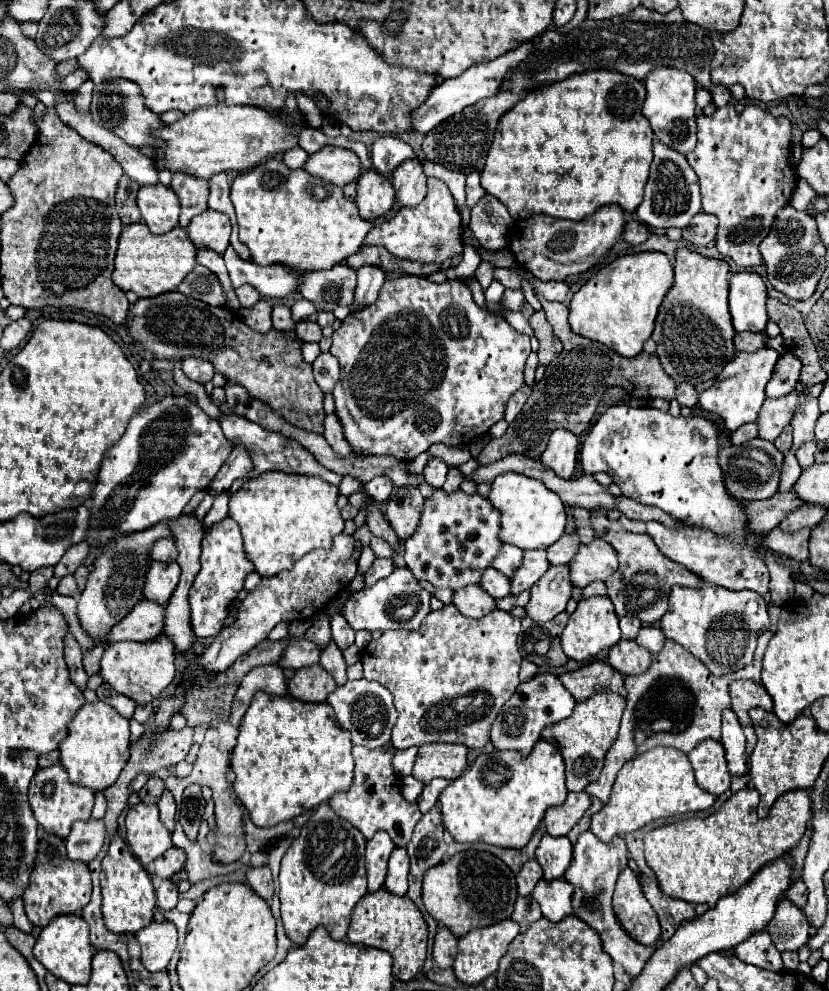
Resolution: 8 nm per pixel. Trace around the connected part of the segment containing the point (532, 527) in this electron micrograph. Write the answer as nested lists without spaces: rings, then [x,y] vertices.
[[[505,472],[499,474],[491,482],[489,502],[497,512],[501,512],[501,540],[509,542],[521,550],[537,550],[547,548],[555,540],[563,536],[565,530],[565,506],[561,498],[549,490],[541,480],[517,474],[517,472]]]

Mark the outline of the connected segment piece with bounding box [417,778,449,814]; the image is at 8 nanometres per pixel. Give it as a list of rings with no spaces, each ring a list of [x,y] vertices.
[[[435,778],[435,780],[431,780],[429,784],[425,784],[425,786],[423,786],[423,792],[421,792],[421,794],[419,794],[419,798],[417,798],[419,810],[421,810],[423,814],[425,814],[425,812],[429,812],[429,810],[437,804],[439,794],[441,794],[441,790],[443,790],[447,784],[449,784],[449,780]]]

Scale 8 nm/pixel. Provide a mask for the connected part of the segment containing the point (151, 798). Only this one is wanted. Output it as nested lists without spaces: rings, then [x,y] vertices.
[[[151,776],[151,778],[147,780],[147,784],[139,790],[139,798],[141,798],[143,804],[157,804],[157,800],[159,800],[161,794],[163,794],[163,790],[165,790],[163,780],[157,778],[157,776]]]

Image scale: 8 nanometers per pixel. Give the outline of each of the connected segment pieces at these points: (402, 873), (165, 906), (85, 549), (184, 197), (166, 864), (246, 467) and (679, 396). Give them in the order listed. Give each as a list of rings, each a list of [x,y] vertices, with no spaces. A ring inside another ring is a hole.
[[[395,848],[389,866],[387,866],[387,876],[385,876],[385,890],[397,896],[405,896],[407,892],[407,874],[409,874],[409,856],[403,848]]]
[[[163,880],[161,886],[157,888],[157,908],[159,910],[173,910],[177,906],[177,884],[171,880]]]
[[[85,542],[69,548],[69,550],[65,552],[65,556],[55,564],[53,574],[55,574],[57,578],[63,578],[63,576],[67,576],[67,574],[73,574],[73,572],[81,566],[81,562],[87,558],[87,554],[89,554],[89,546],[87,546]]]
[[[177,174],[177,196],[181,200],[181,218],[179,226],[187,228],[193,216],[207,210],[207,196],[209,196],[209,182],[197,180],[189,174]]]
[[[169,848],[163,856],[159,856],[153,862],[153,872],[159,878],[171,878],[179,870],[183,870],[183,866],[185,866],[185,852],[181,852],[179,848]]]
[[[235,446],[231,456],[225,460],[225,464],[221,466],[221,470],[217,472],[217,476],[211,480],[209,484],[209,494],[221,494],[221,492],[227,492],[231,488],[231,484],[245,476],[247,472],[251,472],[253,468],[253,462],[249,460],[249,454],[245,452],[245,448],[241,446]]]
[[[681,382],[681,384],[677,384],[675,400],[677,400],[681,406],[693,408],[693,406],[697,404],[697,392],[695,392],[695,388],[693,388],[689,382]]]

